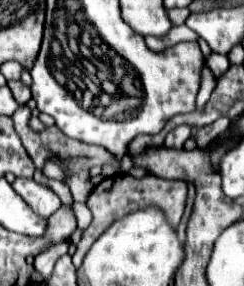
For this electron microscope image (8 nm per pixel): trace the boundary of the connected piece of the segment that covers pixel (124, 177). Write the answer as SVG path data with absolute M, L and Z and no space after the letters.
M117 174L117 176L105 178L101 184L97 184L97 186L93 188L93 192L91 192L91 196L89 196L89 200L87 200L87 206L89 206L89 210L93 212L93 222L91 222L91 226L83 232L81 242L77 244L77 252L73 254L73 264L79 268L81 262L83 262L83 258L85 258L85 254L87 254L87 250L91 248L91 244L93 244L115 220L123 218L125 214L129 214L129 212L133 212L133 210L139 210L139 208L145 208L145 206L155 204L155 206L163 208L163 212L167 214L169 222L171 222L173 226L177 226L179 220L181 220L181 216L183 216L185 198L187 198L187 184L181 182L181 180L173 182L173 180L163 180L163 178L157 178L157 176L151 176L151 174L147 174L147 176L143 176L143 178L133 178L133 176L129 176L129 174Z

